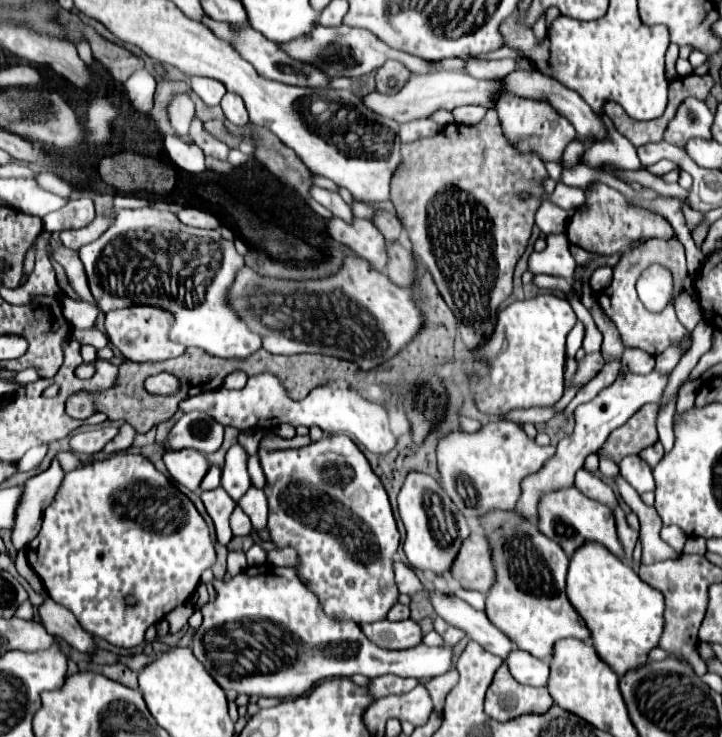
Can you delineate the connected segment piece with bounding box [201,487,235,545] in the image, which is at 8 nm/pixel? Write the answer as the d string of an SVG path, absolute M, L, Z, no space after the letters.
M217 487L213 491L203 491L201 493L201 501L207 509L207 513L211 515L213 523L215 523L215 531L217 531L217 541L221 545L227 545L233 537L231 527L229 527L229 517L235 509L235 501L227 495L227 491L223 487Z

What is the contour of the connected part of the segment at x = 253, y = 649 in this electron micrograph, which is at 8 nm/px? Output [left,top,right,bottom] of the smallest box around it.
[193,563,455,697]

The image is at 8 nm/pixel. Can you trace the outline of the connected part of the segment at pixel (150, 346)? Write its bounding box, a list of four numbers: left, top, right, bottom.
[105,307,185,363]

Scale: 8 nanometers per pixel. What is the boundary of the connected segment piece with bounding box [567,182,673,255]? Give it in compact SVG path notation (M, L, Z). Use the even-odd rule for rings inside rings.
M598 182L593 191L587 195L589 209L585 213L577 213L571 217L567 225L569 243L583 247L585 251L599 255L625 255L643 243L645 239L673 239L673 229L659 215L629 207L625 199L619 199L619 191Z

